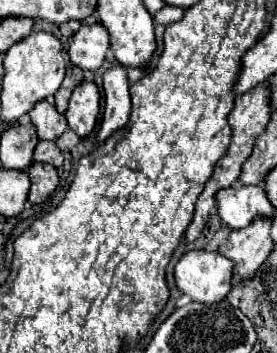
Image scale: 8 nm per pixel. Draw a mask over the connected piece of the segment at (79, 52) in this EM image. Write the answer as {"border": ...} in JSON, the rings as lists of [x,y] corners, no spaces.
{"border":[[[84,21],[70,41],[68,55],[74,67],[80,67],[82,71],[96,71],[104,63],[108,45],[108,31],[104,29],[104,25],[100,21]]]}

